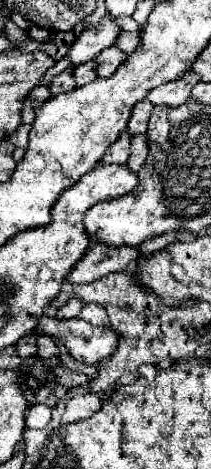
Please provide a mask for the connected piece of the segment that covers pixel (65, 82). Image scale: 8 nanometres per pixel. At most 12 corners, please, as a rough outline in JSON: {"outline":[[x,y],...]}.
{"outline":[[64,70],[50,82],[52,94],[74,90],[72,72]]}

